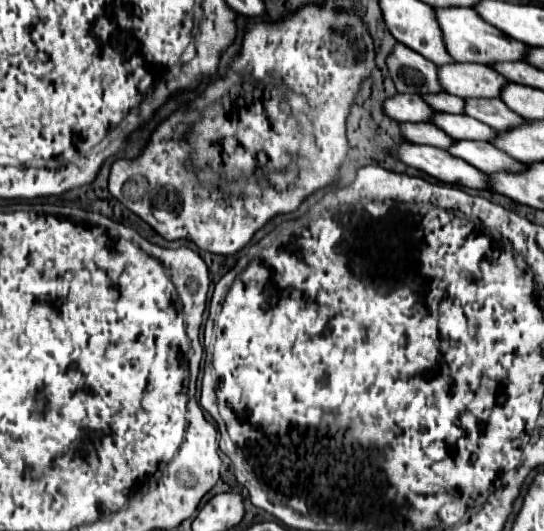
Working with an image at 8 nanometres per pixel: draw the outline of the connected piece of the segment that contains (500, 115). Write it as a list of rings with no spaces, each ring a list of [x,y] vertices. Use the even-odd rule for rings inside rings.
[[[466,99],[466,115],[502,131],[502,127],[514,127],[524,117],[510,111],[502,99]]]

